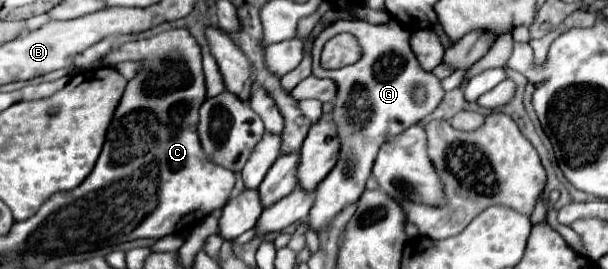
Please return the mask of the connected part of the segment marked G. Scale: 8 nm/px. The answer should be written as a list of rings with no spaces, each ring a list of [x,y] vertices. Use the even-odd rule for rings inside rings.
[[[334,21],[314,41],[312,73],[316,77],[328,77],[328,79],[336,81],[336,85],[338,85],[332,119],[338,125],[338,139],[342,143],[340,159],[338,159],[336,167],[316,187],[316,203],[308,215],[310,227],[316,233],[324,231],[344,207],[348,207],[360,199],[360,195],[366,189],[366,181],[372,173],[372,165],[374,165],[378,147],[384,141],[390,141],[392,137],[400,135],[410,125],[422,121],[428,113],[432,113],[438,107],[438,103],[444,97],[440,79],[434,73],[428,73],[418,65],[408,39],[410,39],[410,31],[404,29],[398,21],[384,23],[384,25],[372,25],[366,21]],[[344,31],[358,37],[358,41],[364,49],[362,59],[358,63],[342,67],[342,69],[334,69],[334,71],[324,69],[320,65],[320,53],[322,53],[324,43],[330,37],[344,33]],[[416,87],[426,89],[426,99],[422,103],[416,103],[412,97],[412,91]]]

